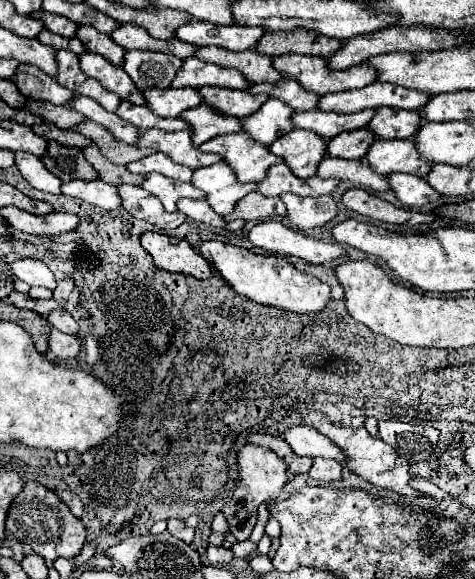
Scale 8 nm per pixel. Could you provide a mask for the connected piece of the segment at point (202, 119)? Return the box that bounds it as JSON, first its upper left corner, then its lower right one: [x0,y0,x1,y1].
[182,104,242,146]

